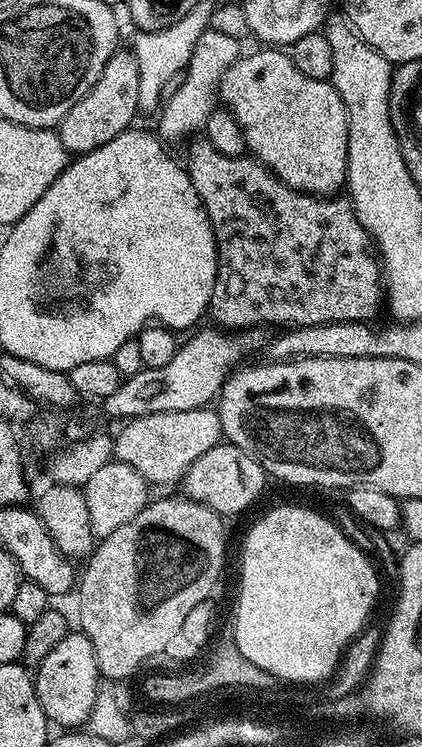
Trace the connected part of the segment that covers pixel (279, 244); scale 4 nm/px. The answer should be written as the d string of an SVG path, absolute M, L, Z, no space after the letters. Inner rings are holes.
M203 138L197 140L197 144L189 143L187 145L189 148L186 167L190 182L194 182L194 190L198 190L198 198L202 198L204 209L210 218L214 238L216 239L218 270L214 278L214 294L210 305L210 316L213 316L217 321L213 321L224 330L247 330L269 326L268 324L277 324L277 329L287 330L301 328L302 326L333 324L334 322L354 322L355 320L368 322L368 314L372 312L372 308L380 308L375 303L375 285L382 282L382 269L372 238L362 226L362 222L358 222L356 211L352 209L351 203L347 199L311 196L308 192L294 190L290 186L286 186L286 182L278 179L270 169L251 155L227 156L226 154L218 154L218 150L214 150L214 146L210 146L207 140Z

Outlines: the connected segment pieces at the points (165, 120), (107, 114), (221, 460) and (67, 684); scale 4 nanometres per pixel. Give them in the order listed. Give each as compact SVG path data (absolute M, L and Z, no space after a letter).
M216 26L209 27L206 32L198 38L197 45L194 46L190 54L188 67L185 68L179 77L176 89L172 92L172 97L163 101L159 109L160 132L158 136L161 141L184 140L187 141L191 132L199 133L204 127L206 118L210 118L212 109L218 104L218 89L222 74L235 60L239 60L242 55L240 44L228 32L219 32Z
M117 50L106 62L98 82L90 86L88 93L62 118L58 125L58 135L62 146L69 154L79 154L98 150L98 146L106 146L110 138L118 138L118 134L127 132L133 127L135 116L138 116L138 63L132 50Z
M221 442L206 450L206 454L202 454L202 458L198 458L198 462L194 462L190 470L186 470L182 481L183 495L214 509L221 517L229 518L228 516L246 511L259 498L264 480L266 481L264 468L253 456L238 450L238 446Z
M79 630L69 631L68 636L62 638L62 642L58 642L58 646L54 646L50 654L46 654L46 658L42 658L42 662L35 669L34 679L38 702L42 702L42 710L48 716L49 721L53 725L61 724L59 727L64 730L79 729L94 710L96 695L102 683L98 662L94 658L94 646L90 646L90 638L86 638Z

